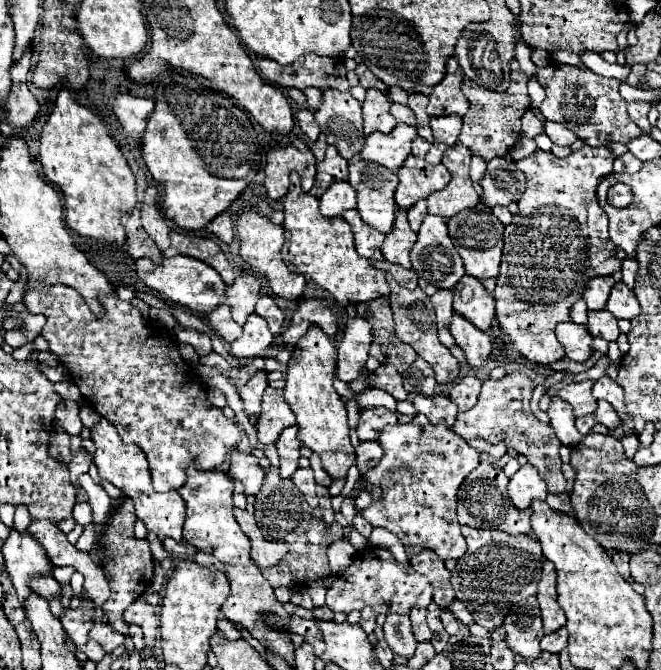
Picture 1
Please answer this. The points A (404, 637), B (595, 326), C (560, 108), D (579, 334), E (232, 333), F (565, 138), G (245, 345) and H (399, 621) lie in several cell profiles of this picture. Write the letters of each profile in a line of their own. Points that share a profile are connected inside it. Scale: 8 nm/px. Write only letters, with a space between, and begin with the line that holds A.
A H
B
C
D
E
F
G

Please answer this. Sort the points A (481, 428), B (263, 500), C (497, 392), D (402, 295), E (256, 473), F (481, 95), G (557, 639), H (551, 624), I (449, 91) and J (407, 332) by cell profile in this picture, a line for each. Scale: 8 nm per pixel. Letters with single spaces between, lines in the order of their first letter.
A C
B
D J
E
F
G
H
I

